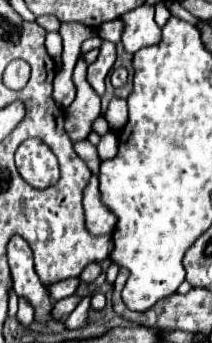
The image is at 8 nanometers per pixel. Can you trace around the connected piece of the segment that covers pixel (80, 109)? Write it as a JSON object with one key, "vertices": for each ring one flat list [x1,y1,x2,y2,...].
{"vertices":[[81,58,75,64,75,72,73,72,77,98,73,100,71,108,67,108,67,112,65,112,67,114,65,116,65,130,73,142,85,140,91,132,93,120,101,114,101,100,93,92,93,88,89,86,89,82,85,80,85,70,87,70,87,64]]}

